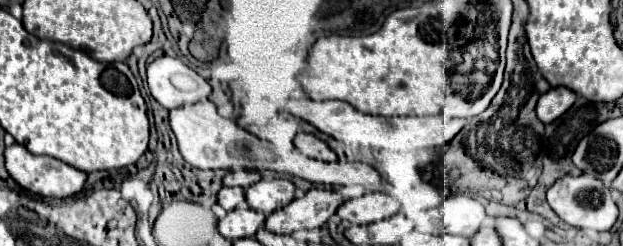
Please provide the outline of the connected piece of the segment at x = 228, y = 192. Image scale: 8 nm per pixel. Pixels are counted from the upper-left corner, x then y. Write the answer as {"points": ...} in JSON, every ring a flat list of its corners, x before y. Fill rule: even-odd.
{"points":[[222,187,218,191,218,203,226,209,232,211,244,201,244,189,242,187]]}

